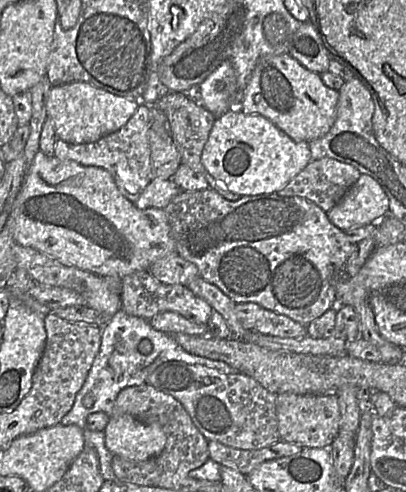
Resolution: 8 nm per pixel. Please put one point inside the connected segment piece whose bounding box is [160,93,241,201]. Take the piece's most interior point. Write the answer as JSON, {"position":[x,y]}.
{"position":[191,124]}

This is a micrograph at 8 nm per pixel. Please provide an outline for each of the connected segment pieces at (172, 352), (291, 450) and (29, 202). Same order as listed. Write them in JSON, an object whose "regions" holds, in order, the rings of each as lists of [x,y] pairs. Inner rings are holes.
{"regions":[[[[119,310],[111,316],[101,330],[101,345],[88,376],[76,394],[71,410],[62,418],[60,425],[78,425],[85,429],[86,419],[90,414],[104,412],[112,416],[113,407],[118,394],[125,388],[139,386],[146,383],[149,375],[160,365],[169,361],[180,361],[190,365],[202,365],[215,369],[223,374],[237,374],[238,371],[228,364],[210,360],[190,354],[183,350],[172,334],[155,330],[148,320],[131,316],[124,310]],[[143,340],[149,340],[152,350],[148,355],[139,352],[138,345]],[[87,394],[93,394],[95,402],[92,407],[86,408],[82,400]]],[[[208,441],[209,459],[221,466],[231,467],[244,476],[248,476],[260,464],[293,456],[303,448],[297,444],[278,441],[258,450],[241,450],[223,445],[217,441]]],[[[41,150],[37,151],[31,165],[27,169],[21,188],[13,202],[10,215],[13,220],[13,237],[16,243],[25,247],[30,247],[66,266],[75,267],[83,271],[89,271],[98,276],[113,276],[122,280],[126,275],[131,273],[149,270],[150,266],[156,260],[175,251],[175,242],[171,236],[170,225],[165,209],[140,209],[136,206],[136,203],[131,202],[122,195],[113,177],[107,170],[96,166],[83,166],[71,160],[60,160],[54,156],[49,157]]]]}

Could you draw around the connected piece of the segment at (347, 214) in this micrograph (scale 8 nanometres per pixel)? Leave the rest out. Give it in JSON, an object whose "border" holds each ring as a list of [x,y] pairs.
{"border":[[[361,174],[344,197],[326,213],[336,227],[345,231],[376,224],[389,214],[389,199],[376,180]]]}

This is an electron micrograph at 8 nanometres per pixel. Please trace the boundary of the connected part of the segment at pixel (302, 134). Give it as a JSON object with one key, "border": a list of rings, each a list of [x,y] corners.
{"border":[[[290,54],[260,58],[246,86],[239,109],[261,115],[295,141],[318,139],[326,135],[336,119],[338,90],[327,87],[320,74],[308,70]]]}

